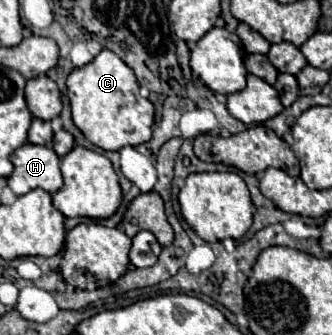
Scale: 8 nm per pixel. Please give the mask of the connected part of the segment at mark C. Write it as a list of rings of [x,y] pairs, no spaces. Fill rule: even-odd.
[[[103,48],[89,64],[75,68],[67,78],[67,90],[73,122],[91,144],[103,150],[121,150],[123,146],[139,146],[151,138],[153,104],[139,96],[133,70],[111,50]]]

